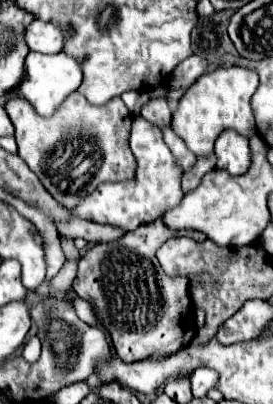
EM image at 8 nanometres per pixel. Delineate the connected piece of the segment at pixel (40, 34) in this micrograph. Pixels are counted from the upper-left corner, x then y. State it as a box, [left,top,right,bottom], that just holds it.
[26,21,66,53]

